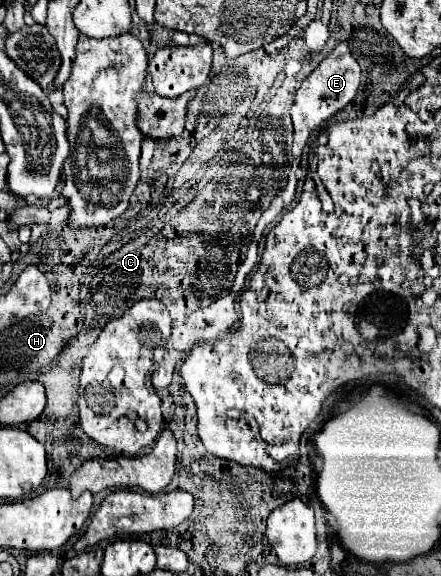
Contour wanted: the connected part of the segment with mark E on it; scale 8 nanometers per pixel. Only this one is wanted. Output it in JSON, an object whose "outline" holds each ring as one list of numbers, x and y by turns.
{"outline":[[339,43,317,67,315,71,301,83,293,97,293,105,289,109,291,121,293,121,293,131,295,139,299,143,307,143,311,133,321,127,329,117,333,117,337,111,341,111,345,105,349,105,359,89,359,77,361,69,355,57,349,51,347,43]]}

